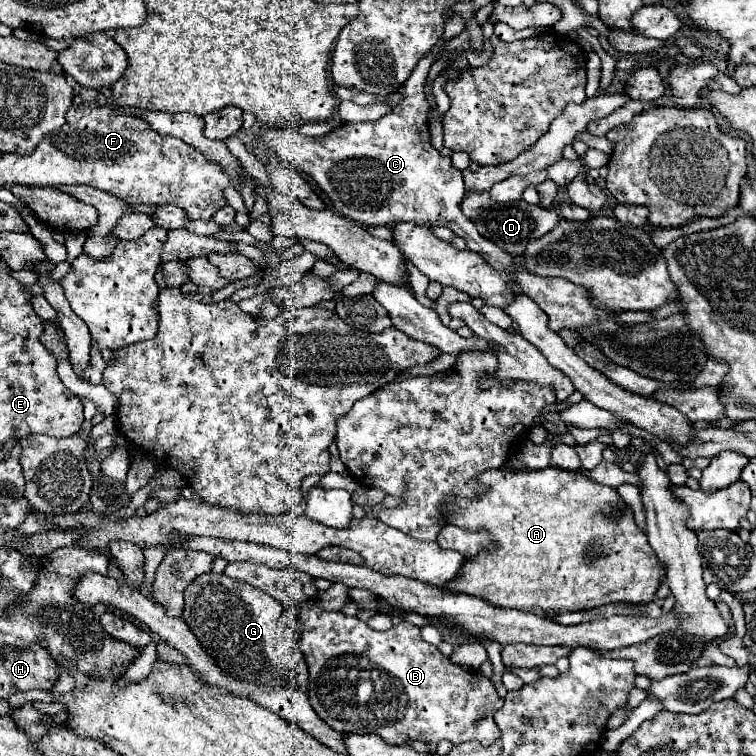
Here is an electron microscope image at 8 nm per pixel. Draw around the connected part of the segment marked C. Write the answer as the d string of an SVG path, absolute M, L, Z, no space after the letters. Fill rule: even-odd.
M439 55L423 57L401 89L407 97L397 107L393 107L391 113L383 115L381 119L377 119L373 123L343 123L343 125L339 125L339 129L333 129L331 133L327 133L323 137L305 137L293 129L259 129L259 133L257 133L259 141L265 147L273 149L279 157L287 159L293 167L297 167L305 175L309 175L317 183L319 191L331 201L333 209L339 215L353 219L357 223L363 223L363 225L371 225L371 227L393 225L393 223L401 223L401 221L413 221L413 223L425 225L425 227L443 225L443 227L449 227L455 235L463 237L467 241L467 247L471 251L477 251L479 255L483 255L495 269L511 269L513 257L509 253L505 253L503 249L499 249L495 243L483 239L477 233L475 225L467 217L463 217L463 213L459 209L463 195L465 195L463 175L459 169L453 167L451 157L443 157L429 141L427 113L431 107L423 95L423 85L429 75L429 67L437 59L439 59Z

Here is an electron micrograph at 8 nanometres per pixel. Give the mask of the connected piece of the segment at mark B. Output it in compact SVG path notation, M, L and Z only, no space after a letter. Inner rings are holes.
M229 563L225 567L225 575L251 583L261 591L267 591L285 609L295 605L301 609L301 651L309 667L309 701L315 713L331 729L339 733L375 733L391 745L407 745L413 741L439 743L441 739L447 739L455 745L465 741L479 741L487 747L495 743L495 739L499 737L499 729L493 721L493 715L497 709L503 707L503 699L499 697L495 685L477 671L453 665L435 645L429 645L421 639L419 627L401 621L399 625L393 625L389 631L375 631L359 617L343 615L341 611L325 611L317 597L319 591L315 587L313 577L301 571L279 571L257 563ZM361 681L371 681L375 689L375 693L371 695L371 707L361 705L357 699L357 685Z

